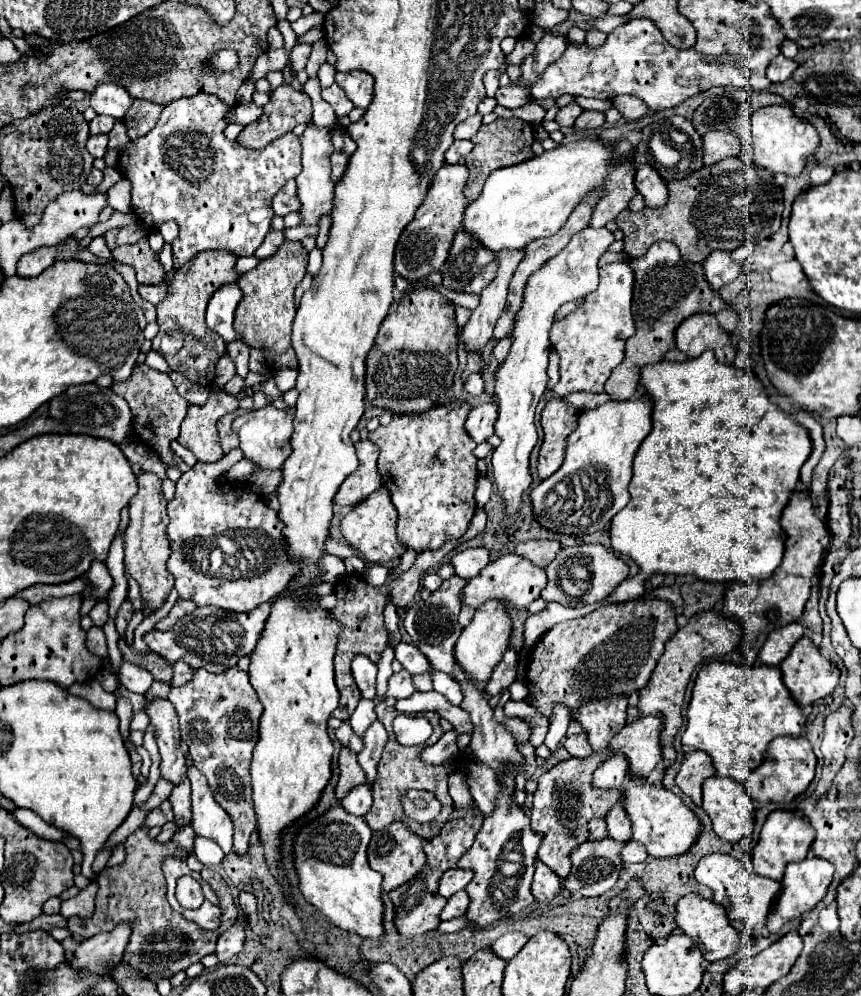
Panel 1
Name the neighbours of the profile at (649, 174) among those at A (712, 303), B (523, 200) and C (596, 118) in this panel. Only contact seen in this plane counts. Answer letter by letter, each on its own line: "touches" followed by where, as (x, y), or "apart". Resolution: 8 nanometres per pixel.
A: apart
B: touches (634, 181)
C: apart

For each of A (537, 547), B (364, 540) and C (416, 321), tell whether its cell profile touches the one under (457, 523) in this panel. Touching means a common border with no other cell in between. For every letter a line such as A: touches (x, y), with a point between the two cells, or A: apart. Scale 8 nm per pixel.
A: apart
B: touches (397, 516)
C: touches (415, 412)

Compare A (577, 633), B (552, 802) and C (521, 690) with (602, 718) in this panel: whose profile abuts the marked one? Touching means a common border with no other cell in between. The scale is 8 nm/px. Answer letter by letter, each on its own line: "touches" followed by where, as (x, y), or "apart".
A: touches (598, 698)
B: touches (601, 751)
C: apart

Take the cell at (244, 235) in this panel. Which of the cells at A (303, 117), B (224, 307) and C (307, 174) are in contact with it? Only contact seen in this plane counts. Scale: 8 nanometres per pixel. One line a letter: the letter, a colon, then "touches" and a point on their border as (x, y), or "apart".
A: touches (262, 147)
B: apart
C: touches (300, 156)

